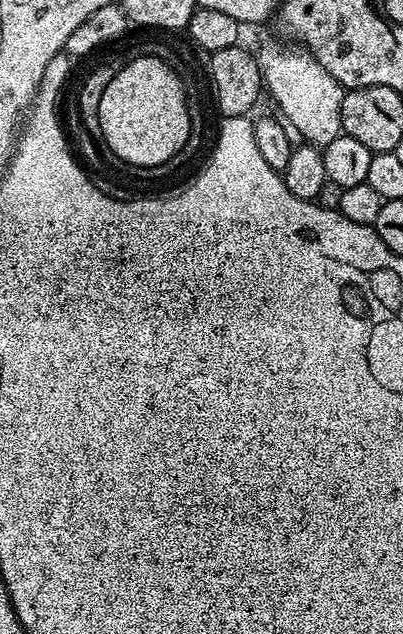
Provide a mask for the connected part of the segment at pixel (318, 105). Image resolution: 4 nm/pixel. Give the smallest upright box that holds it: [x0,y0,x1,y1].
[256,43,344,146]

